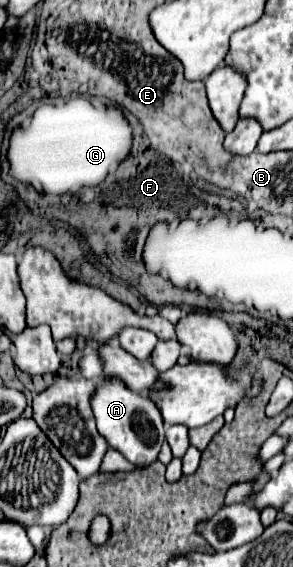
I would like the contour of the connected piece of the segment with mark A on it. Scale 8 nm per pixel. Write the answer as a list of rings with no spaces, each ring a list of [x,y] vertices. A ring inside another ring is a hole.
[[[100,380],[92,398],[92,410],[96,416],[98,432],[108,440],[108,444],[122,452],[122,456],[136,466],[150,466],[164,442],[162,416],[152,400],[130,392],[120,380]]]

